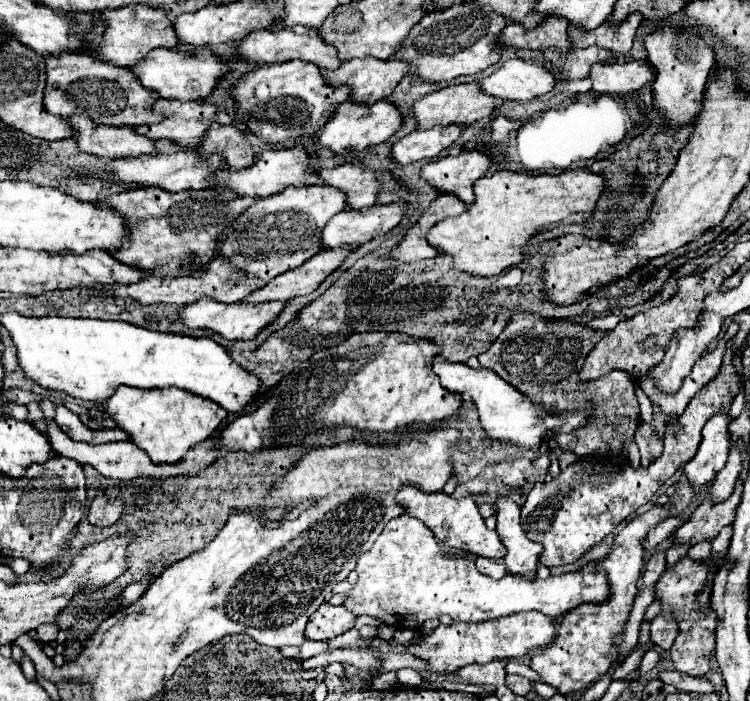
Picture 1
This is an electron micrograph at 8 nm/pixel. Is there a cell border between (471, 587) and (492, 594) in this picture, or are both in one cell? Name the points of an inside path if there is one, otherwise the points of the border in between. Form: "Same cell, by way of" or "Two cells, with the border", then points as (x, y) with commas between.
Same cell, by way of (482, 591)

